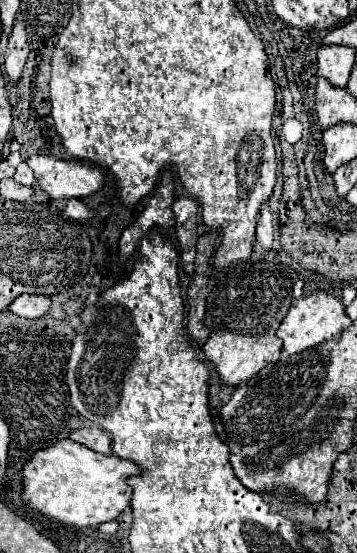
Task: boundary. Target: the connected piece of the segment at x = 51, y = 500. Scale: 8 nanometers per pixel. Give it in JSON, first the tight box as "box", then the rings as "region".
{"box":[22,438,142,528],"region":[[[66,438],[50,448],[38,450],[36,456],[24,466],[22,498],[32,508],[58,522],[78,528],[92,528],[102,522],[116,520],[130,506],[132,486],[128,486],[128,478],[140,472],[142,468],[136,462],[122,460],[114,454],[98,454]]]}

